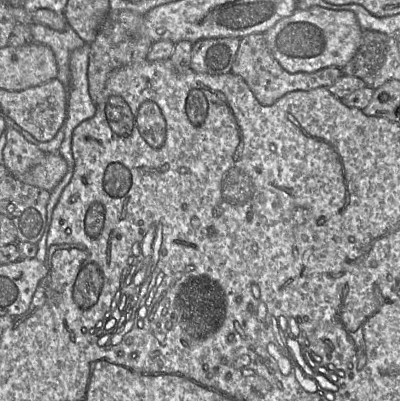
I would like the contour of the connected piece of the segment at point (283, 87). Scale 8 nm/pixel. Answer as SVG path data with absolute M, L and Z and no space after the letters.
M253 33L240 38L231 72L247 83L254 97L264 106L273 104L283 95L292 91L309 91L319 87L328 88L342 75L341 69L337 67L327 67L311 73L287 72L270 52L263 33Z

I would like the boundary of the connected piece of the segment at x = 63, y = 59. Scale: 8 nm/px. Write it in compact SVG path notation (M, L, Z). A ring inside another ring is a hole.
M42 24L30 25L32 42L49 47L57 63L57 77L67 89L70 82L70 55L85 42L67 24L63 31L56 31Z

